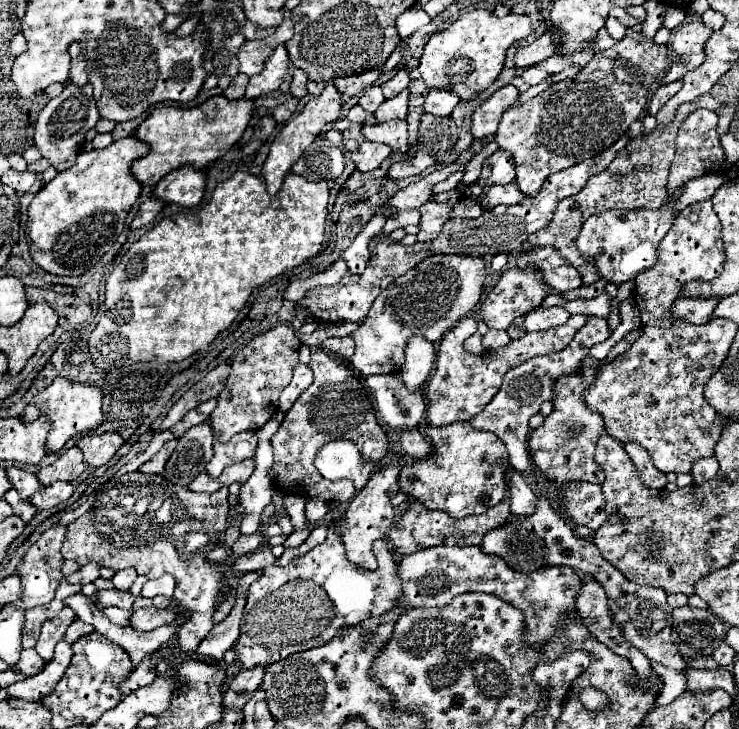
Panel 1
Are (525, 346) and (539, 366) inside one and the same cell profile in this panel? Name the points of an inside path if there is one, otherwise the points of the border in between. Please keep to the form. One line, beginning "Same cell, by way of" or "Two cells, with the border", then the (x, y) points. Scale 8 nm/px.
Two cells, with the border (503, 383), (504, 375), (510, 369), (518, 367), (524, 361), (529, 361), (534, 357), (563, 351), (570, 346), (571, 342)

